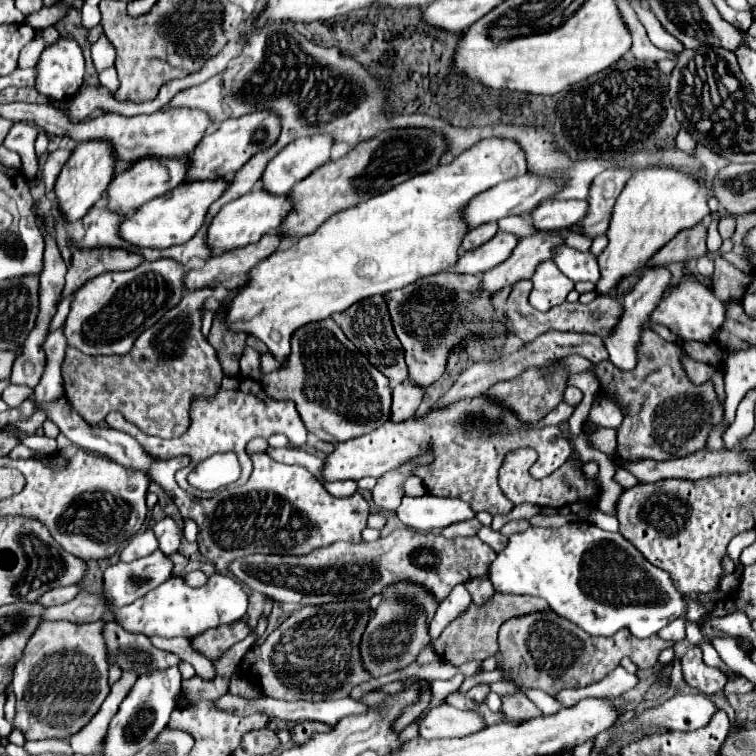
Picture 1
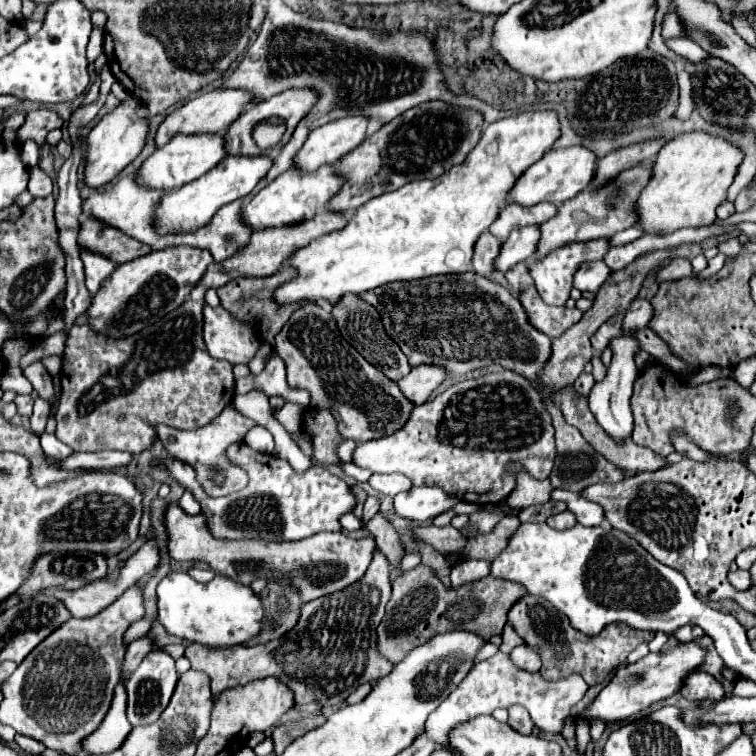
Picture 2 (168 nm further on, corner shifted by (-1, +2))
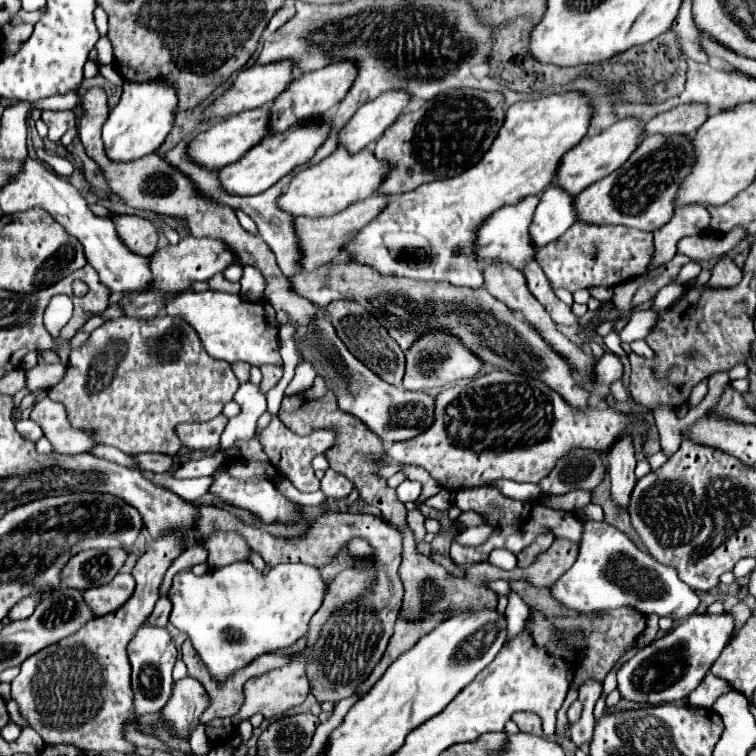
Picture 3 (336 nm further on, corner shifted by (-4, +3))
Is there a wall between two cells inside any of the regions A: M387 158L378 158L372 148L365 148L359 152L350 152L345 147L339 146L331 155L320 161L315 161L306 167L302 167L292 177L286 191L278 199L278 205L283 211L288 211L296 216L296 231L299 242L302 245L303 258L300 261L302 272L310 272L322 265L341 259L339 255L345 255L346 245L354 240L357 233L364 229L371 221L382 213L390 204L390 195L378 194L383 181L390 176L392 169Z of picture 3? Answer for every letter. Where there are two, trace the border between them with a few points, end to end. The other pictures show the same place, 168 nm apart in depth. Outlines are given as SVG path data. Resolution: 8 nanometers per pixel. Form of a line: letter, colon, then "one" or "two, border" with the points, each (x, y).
A: two, border (377, 194), (375, 193), (363, 200), (358, 200), (331, 214), (315, 217), (296, 216)

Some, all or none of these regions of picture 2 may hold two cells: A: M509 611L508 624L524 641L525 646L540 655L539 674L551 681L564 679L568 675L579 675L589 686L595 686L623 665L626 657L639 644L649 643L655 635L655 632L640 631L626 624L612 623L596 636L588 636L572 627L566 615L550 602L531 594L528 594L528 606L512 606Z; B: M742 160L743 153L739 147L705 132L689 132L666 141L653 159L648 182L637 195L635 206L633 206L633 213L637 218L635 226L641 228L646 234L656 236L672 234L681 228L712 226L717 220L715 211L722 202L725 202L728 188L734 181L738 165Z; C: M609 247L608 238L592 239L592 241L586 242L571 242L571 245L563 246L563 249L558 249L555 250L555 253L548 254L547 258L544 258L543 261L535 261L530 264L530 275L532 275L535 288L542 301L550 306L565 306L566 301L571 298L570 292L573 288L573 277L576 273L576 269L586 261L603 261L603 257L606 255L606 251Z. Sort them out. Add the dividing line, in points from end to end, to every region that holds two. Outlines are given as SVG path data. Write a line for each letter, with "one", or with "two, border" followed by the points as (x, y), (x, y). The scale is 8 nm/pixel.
A: one
B: one
C: one

